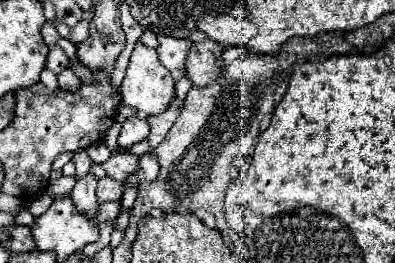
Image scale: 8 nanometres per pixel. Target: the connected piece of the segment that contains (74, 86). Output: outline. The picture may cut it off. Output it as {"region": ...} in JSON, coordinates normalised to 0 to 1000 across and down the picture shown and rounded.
{"region":[[[165,259],[165,266],[149,281],[149,335],[154,335],[154,342],[195,350],[200,327],[205,327],[205,304],[180,274],[180,259]]]}

